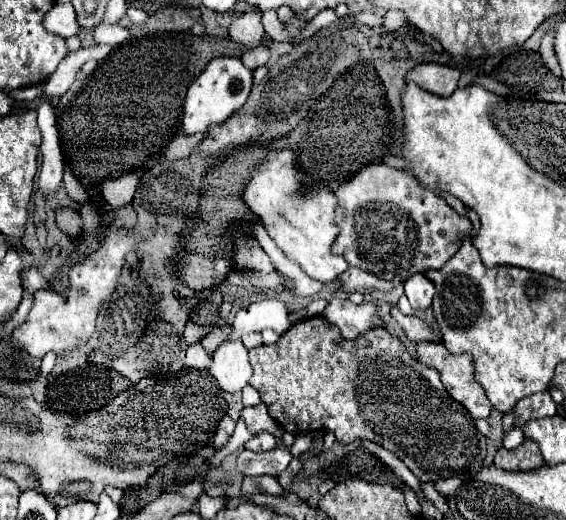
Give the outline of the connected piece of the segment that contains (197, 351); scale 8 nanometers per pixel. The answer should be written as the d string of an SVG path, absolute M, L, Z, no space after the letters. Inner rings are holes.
M193 344L187 348L187 356L185 356L185 366L187 368L197 368L197 370L203 370L207 368L211 362L211 358L207 356L207 352L203 350L201 344Z

